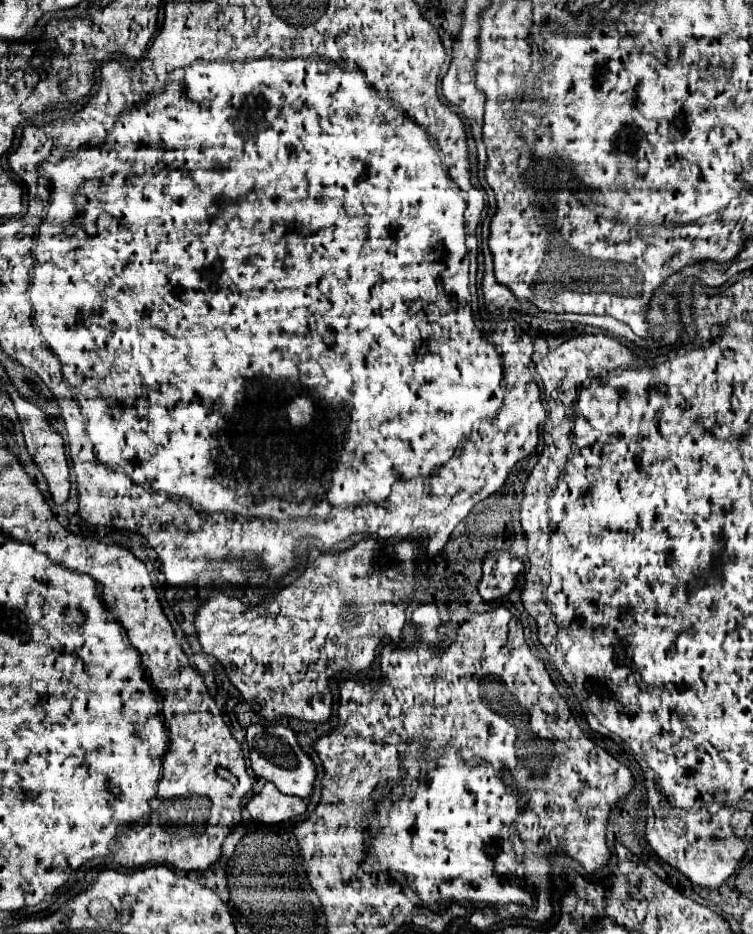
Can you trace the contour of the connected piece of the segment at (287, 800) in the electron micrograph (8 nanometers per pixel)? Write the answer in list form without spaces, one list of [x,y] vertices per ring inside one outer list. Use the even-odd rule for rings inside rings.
[[[266,783],[264,789],[248,801],[248,811],[254,821],[262,825],[278,825],[294,819],[306,811],[306,801],[294,795],[284,795],[274,783]]]

